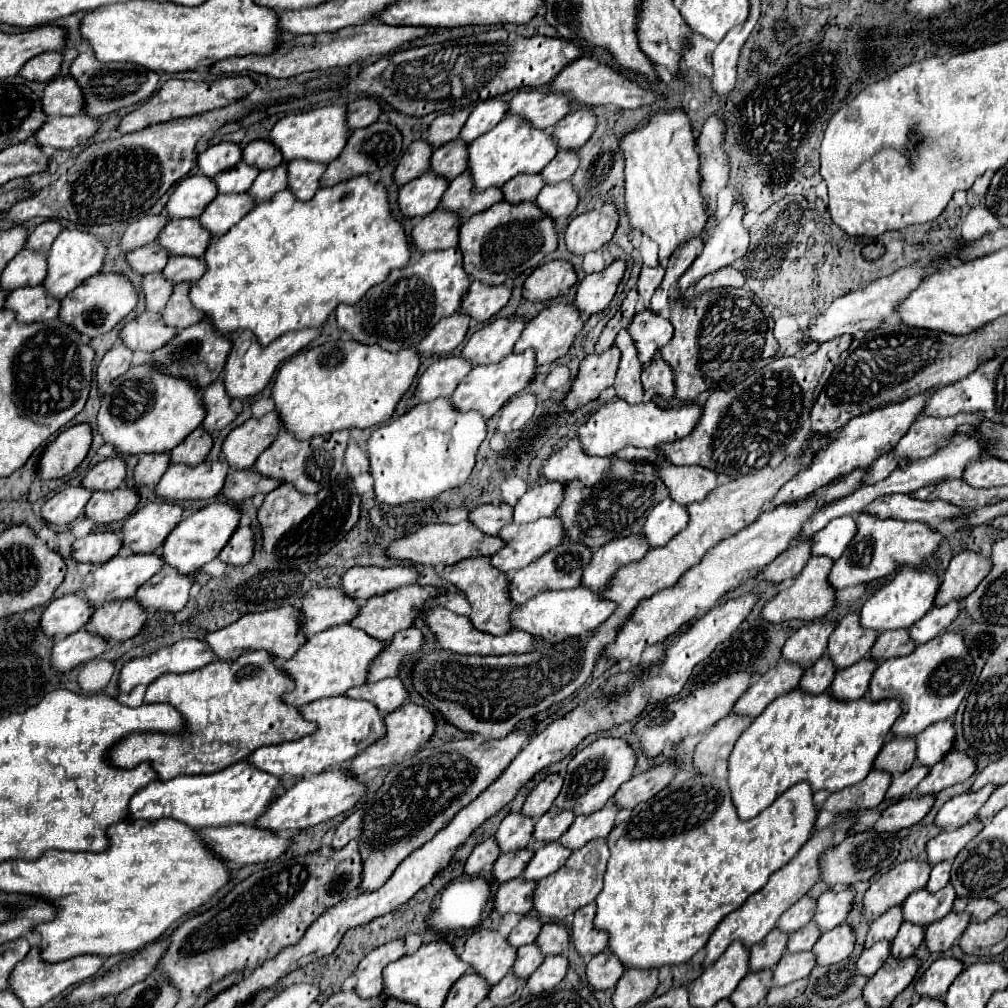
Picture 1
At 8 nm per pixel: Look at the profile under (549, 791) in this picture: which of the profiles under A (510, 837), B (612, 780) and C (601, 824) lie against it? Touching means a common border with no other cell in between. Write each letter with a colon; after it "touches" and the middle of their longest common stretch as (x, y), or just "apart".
A: touches (527, 816)
B: touches (559, 791)
C: apart

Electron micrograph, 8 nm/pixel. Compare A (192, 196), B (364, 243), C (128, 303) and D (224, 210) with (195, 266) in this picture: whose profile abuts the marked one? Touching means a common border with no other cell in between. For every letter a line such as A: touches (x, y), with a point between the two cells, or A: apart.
A: apart
B: touches (202, 272)
C: apart
D: apart

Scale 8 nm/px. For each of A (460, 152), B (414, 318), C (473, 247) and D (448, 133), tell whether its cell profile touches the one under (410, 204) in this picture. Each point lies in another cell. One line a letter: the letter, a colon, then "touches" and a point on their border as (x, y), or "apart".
A: touches (438, 176)
B: apart
C: apart
D: apart

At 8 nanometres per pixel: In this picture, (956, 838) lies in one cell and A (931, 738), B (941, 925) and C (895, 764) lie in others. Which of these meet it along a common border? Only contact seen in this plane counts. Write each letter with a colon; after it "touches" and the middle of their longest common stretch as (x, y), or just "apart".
A: apart
B: apart
C: apart

